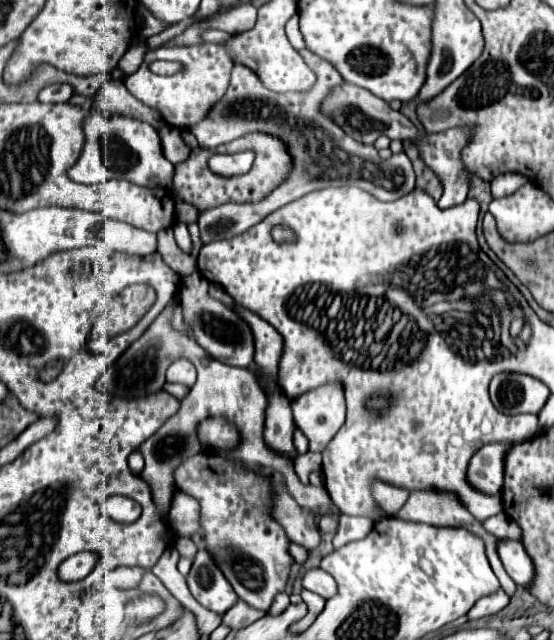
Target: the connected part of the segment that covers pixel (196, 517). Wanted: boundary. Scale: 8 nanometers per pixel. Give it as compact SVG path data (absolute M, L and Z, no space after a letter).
M178 492L178 498L172 502L172 512L170 512L170 528L178 536L190 538L192 534L200 532L200 504L192 496Z

